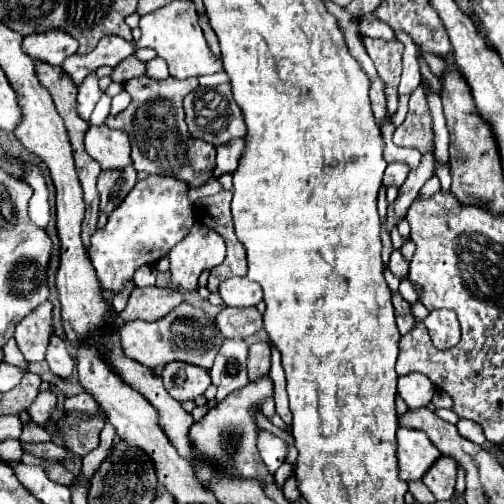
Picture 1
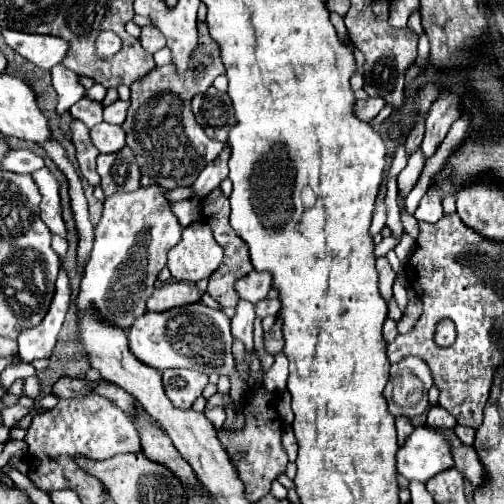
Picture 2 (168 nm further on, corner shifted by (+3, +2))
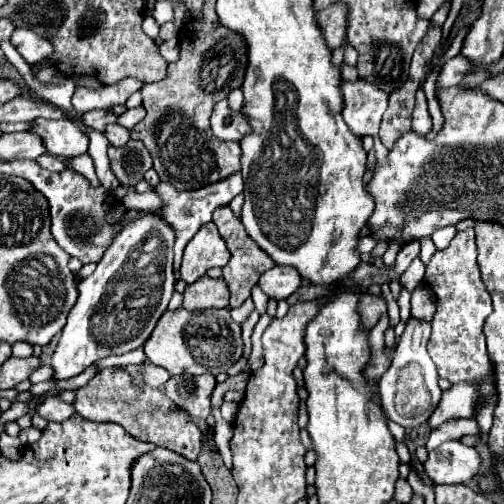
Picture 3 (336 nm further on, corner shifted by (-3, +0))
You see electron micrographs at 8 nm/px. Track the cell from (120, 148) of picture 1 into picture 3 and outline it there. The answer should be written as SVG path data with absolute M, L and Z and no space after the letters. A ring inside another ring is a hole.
M120 124L108 126L108 130L104 134L108 136L108 140L110 140L112 146L124 146L130 140L130 130L124 128L124 126L120 126Z

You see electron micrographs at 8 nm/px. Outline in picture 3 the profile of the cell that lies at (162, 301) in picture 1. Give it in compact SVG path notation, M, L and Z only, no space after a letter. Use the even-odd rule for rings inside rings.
M204 276L194 284L186 286L184 308L186 310L206 310L206 308L228 308L230 290L224 278Z

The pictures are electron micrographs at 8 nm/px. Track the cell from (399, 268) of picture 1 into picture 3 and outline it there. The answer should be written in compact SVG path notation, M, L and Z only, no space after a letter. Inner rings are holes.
M410 318L404 334L398 340L392 366L382 374L378 382L384 414L404 428L418 428L426 424L426 420L430 418L430 414L436 410L440 402L442 390L438 386L436 364L426 352L428 338L430 338L430 322Z

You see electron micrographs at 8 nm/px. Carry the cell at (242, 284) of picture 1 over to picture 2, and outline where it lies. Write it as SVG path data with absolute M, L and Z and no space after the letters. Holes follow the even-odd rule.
M250 272L250 274L242 276L240 280L236 280L234 290L238 292L238 296L242 300L256 304L258 300L266 298L266 294L270 292L270 276L266 276L262 272Z

